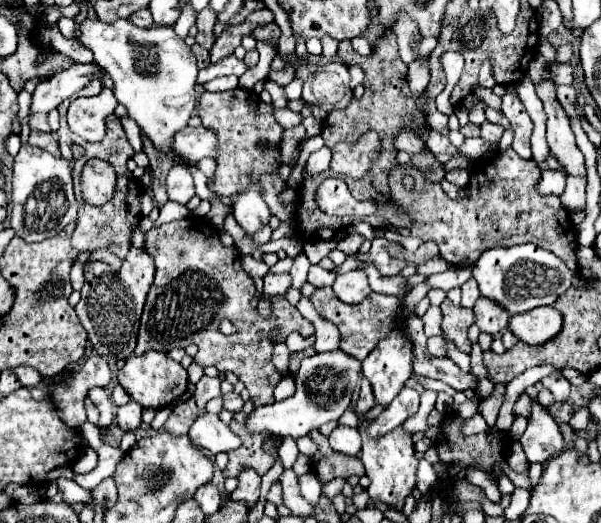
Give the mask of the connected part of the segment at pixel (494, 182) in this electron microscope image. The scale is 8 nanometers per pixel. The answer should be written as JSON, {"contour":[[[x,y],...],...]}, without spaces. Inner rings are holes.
{"contour":[[[511,147],[497,151],[495,155],[477,159],[469,165],[469,183],[467,191],[469,195],[463,199],[449,199],[445,195],[439,183],[427,180],[424,172],[412,167],[409,164],[398,165],[389,171],[389,195],[395,205],[399,205],[409,217],[411,217],[411,235],[421,237],[423,241],[433,239],[439,245],[441,257],[451,263],[451,265],[465,265],[471,267],[483,251],[493,249],[493,247],[511,247],[519,243],[537,243],[539,247],[545,247],[553,251],[573,273],[577,273],[577,261],[575,261],[575,247],[577,247],[577,237],[575,237],[575,225],[569,217],[569,211],[565,209],[559,201],[557,195],[541,195],[535,185],[541,179],[541,171],[533,159],[521,159]],[[409,174],[415,181],[415,191],[407,191],[403,187],[403,175]]]}

